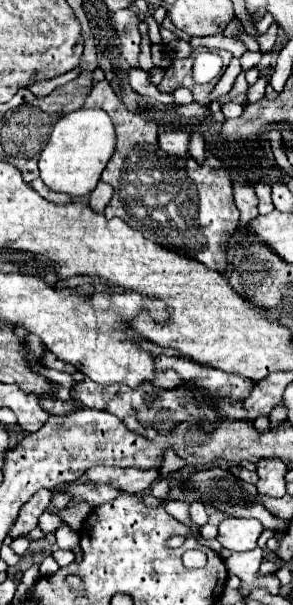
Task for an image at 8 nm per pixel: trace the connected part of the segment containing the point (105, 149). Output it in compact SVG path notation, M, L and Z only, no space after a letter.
M78 109L58 119L48 145L40 153L40 179L52 189L72 197L82 197L94 191L100 181L110 153L114 151L114 125L102 109Z

